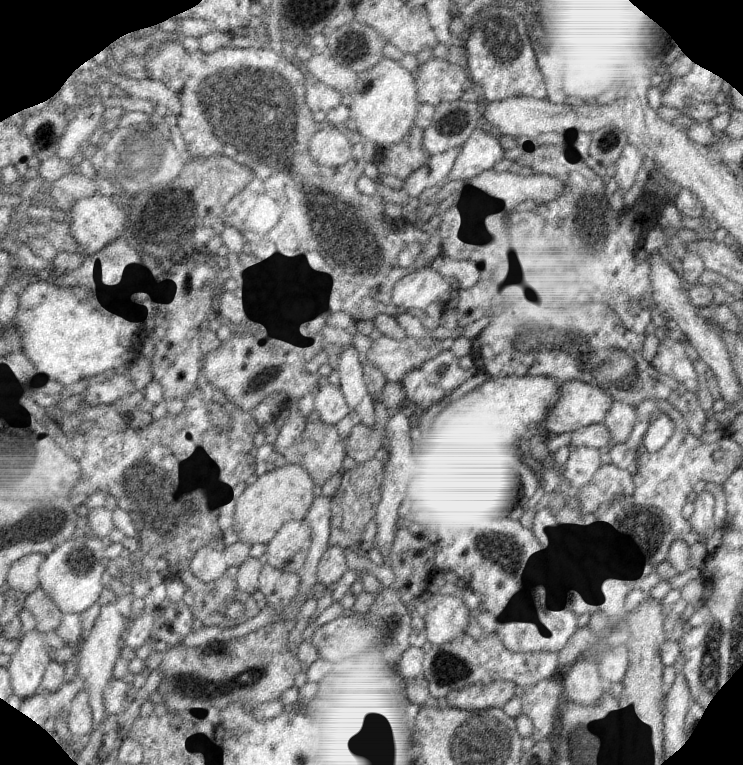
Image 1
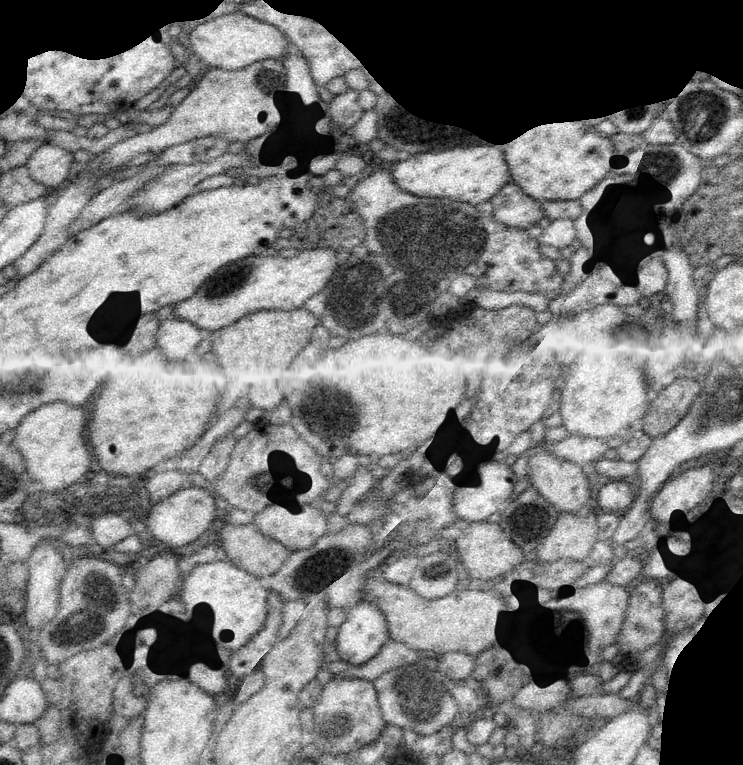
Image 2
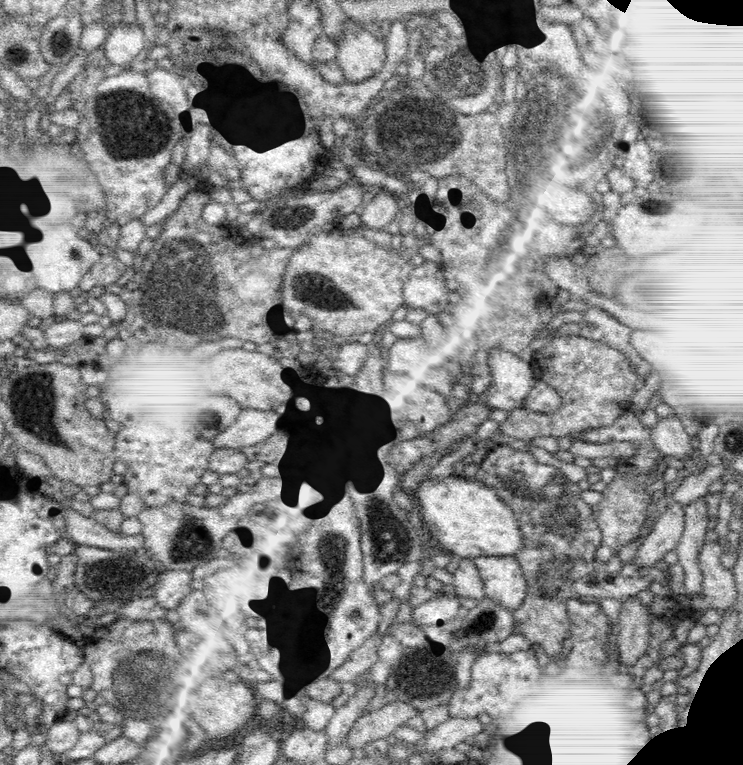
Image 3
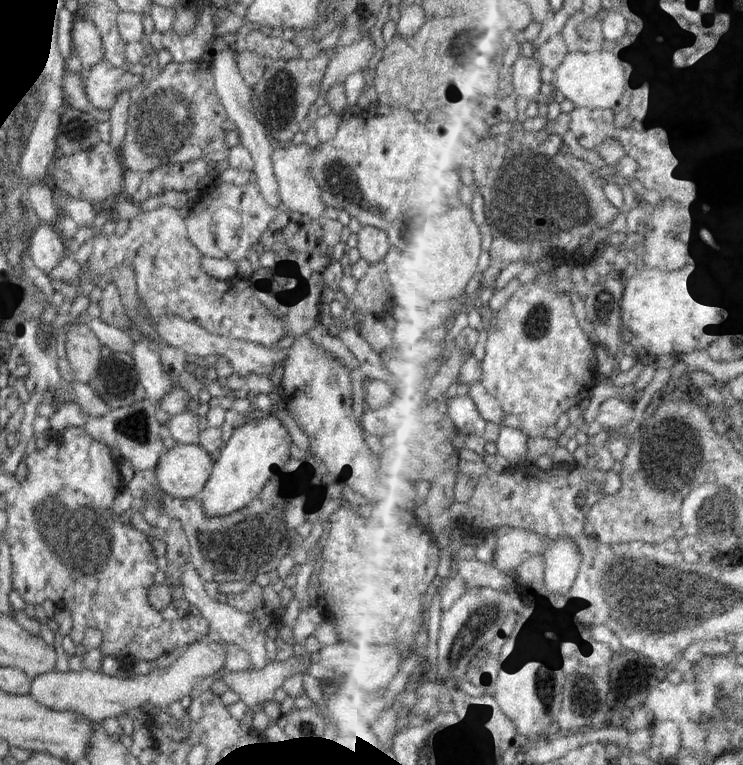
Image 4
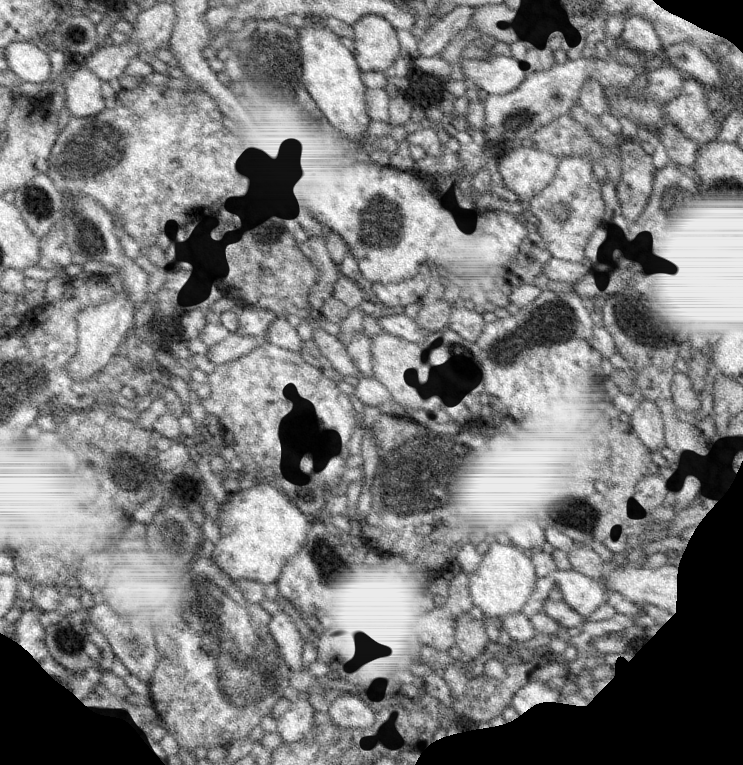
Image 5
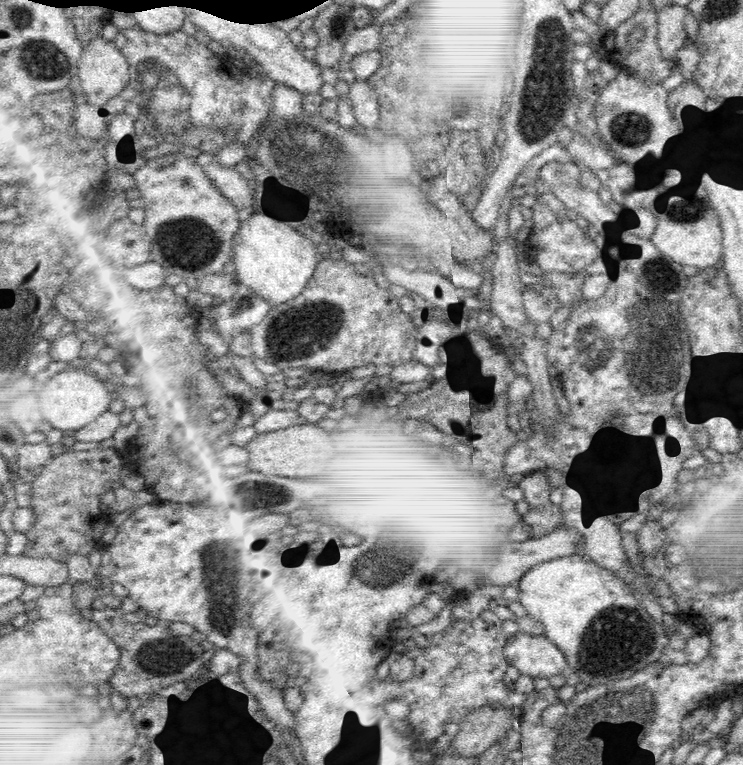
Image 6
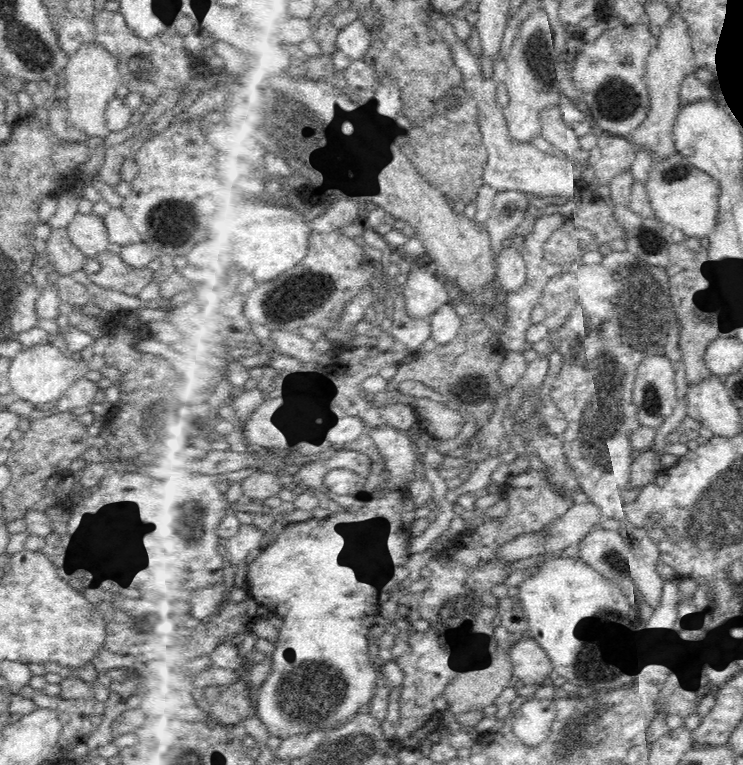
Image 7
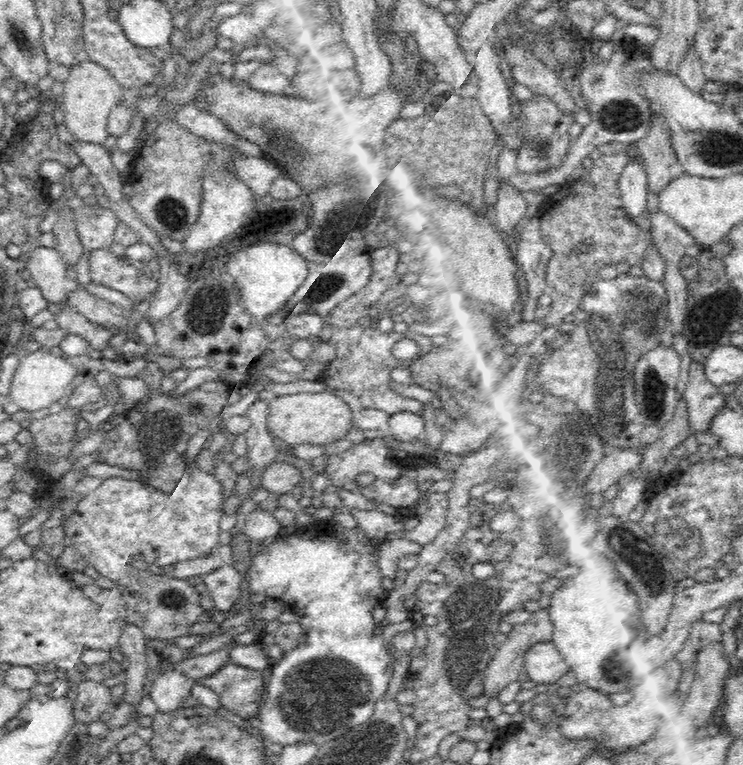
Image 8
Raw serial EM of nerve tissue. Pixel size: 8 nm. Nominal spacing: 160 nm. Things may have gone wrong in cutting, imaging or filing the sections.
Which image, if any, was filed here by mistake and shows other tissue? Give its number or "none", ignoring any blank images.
2

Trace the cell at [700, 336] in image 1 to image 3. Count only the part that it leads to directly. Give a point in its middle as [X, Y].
[670, 527]

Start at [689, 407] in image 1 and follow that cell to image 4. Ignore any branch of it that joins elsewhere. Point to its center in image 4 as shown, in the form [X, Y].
[239, 547]

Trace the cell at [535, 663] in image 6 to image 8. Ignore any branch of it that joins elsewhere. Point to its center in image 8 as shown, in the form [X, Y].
[546, 666]

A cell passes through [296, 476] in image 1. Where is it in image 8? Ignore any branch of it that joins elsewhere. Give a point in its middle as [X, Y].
[313, 419]

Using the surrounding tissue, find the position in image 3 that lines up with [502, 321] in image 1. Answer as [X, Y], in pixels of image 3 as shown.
[524, 446]

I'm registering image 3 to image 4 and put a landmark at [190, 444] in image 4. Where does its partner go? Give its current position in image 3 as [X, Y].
[477, 592]

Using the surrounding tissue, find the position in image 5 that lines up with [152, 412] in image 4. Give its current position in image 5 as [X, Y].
[435, 58]

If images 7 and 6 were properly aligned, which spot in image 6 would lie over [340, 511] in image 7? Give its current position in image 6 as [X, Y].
[358, 547]

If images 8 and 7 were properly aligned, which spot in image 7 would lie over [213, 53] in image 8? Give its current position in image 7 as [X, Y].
[217, 56]

